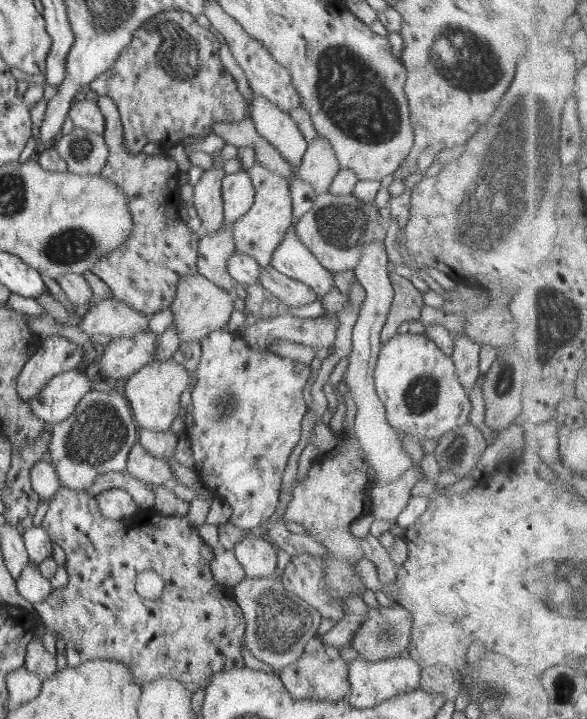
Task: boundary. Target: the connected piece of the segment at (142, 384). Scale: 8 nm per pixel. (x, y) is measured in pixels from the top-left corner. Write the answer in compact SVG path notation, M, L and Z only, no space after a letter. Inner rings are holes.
M172 360L152 361L136 373L127 378L124 386L124 396L130 405L132 416L141 429L149 429L158 432L168 432L172 422L183 415L180 406L180 394L189 386L189 376L186 368Z

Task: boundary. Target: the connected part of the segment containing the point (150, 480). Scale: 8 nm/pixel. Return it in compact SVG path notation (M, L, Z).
M138 440L128 454L126 472L152 486L173 484L174 473L168 462L147 452Z

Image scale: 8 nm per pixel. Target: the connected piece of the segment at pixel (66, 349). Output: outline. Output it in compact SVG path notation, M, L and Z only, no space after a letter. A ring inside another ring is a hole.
M56 333L39 340L38 350L29 357L16 380L20 398L30 401L54 376L77 368L82 362L82 347Z

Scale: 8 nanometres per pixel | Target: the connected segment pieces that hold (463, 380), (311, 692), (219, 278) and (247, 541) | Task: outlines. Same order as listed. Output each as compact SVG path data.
M466 334L454 336L454 349L451 356L460 384L471 391L482 378L479 369L481 342L468 338Z
M316 634L305 645L305 649L296 663L285 666L277 673L293 699L313 699L336 703L342 699L342 696L347 698L350 695L348 664L349 662L340 655L338 647L325 644L320 640L320 635Z
M224 227L214 234L205 234L200 236L198 242L198 254L196 266L199 273L202 274L218 288L234 294L235 282L228 270L228 257L236 252L234 248L234 232L230 227Z
M244 537L236 543L234 552L249 579L275 576L277 550L263 537Z

